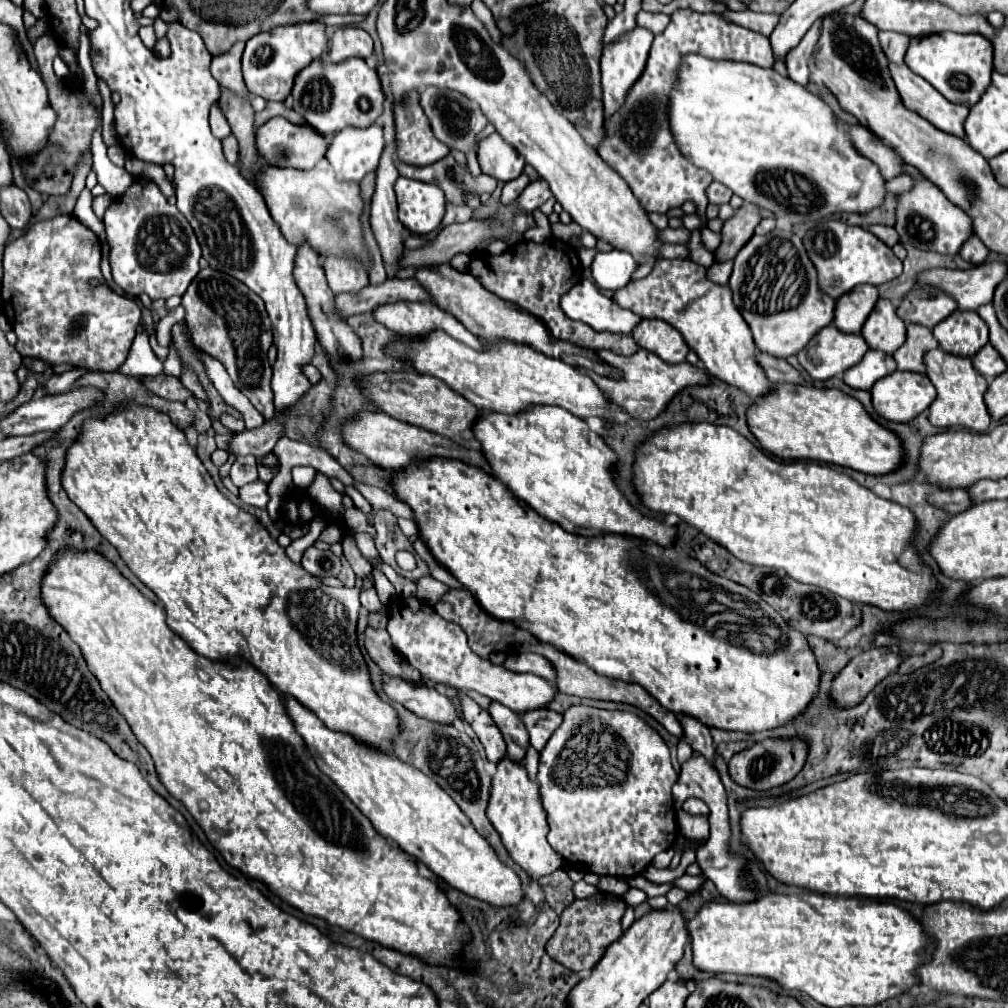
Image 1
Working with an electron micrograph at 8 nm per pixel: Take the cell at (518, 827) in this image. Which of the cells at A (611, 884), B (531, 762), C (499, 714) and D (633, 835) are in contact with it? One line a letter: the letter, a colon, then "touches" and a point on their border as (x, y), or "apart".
A: apart
B: touches (527, 774)
C: touches (514, 761)
D: touches (547, 824)

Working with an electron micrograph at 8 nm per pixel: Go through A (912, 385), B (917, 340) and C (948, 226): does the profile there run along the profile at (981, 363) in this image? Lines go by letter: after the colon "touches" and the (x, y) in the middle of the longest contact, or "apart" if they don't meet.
A: apart
B: apart
C: apart

